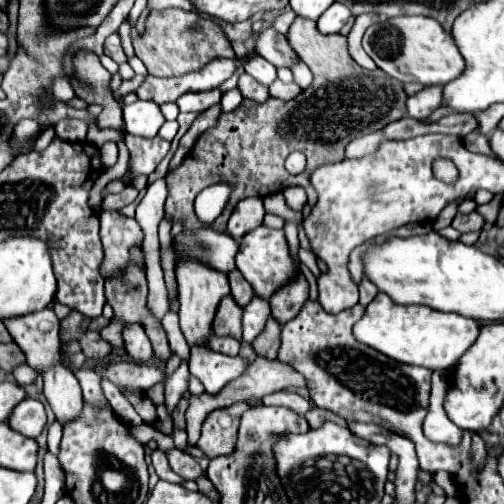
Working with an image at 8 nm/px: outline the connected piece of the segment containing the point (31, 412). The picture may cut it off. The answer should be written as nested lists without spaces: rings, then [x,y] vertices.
[[[25,399],[25,401],[21,401],[21,403],[13,409],[13,413],[11,413],[11,417],[9,417],[7,423],[9,423],[15,431],[23,433],[25,437],[33,437],[33,439],[35,439],[35,437],[41,435],[45,423],[47,423],[45,407],[43,407],[43,403],[37,401],[37,399]]]

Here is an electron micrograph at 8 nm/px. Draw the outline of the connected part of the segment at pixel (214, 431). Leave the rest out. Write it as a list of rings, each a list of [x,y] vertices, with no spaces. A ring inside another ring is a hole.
[[[235,403],[231,407],[217,409],[207,415],[201,437],[197,441],[197,447],[203,451],[207,459],[213,459],[217,455],[229,455],[235,449],[237,427],[241,415],[247,409],[249,409],[247,403]]]

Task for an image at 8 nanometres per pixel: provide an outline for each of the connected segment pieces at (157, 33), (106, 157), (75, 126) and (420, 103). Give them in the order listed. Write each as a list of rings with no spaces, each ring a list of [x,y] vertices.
[[[165,9],[155,11],[147,17],[147,33],[133,41],[135,55],[145,63],[149,75],[155,77],[179,77],[203,69],[215,57],[235,59],[231,43],[225,39],[221,29],[195,11]]]
[[[105,143],[101,147],[101,155],[103,155],[103,165],[105,169],[113,167],[115,161],[117,161],[117,143]]]
[[[63,117],[57,125],[55,125],[57,137],[65,139],[65,141],[85,141],[87,135],[87,123],[81,119],[73,119],[73,117]]]
[[[425,87],[407,99],[407,115],[413,119],[429,117],[441,105],[441,87]]]

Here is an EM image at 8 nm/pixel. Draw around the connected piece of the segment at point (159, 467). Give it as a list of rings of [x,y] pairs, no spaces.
[[[155,449],[153,455],[151,455],[151,459],[153,459],[153,467],[155,467],[155,471],[157,471],[157,475],[159,475],[161,479],[165,479],[165,481],[169,481],[169,483],[179,483],[179,485],[185,483],[185,479],[179,477],[179,475],[169,467],[169,461],[167,461],[167,457],[165,457],[165,453],[163,453],[161,449]]]

